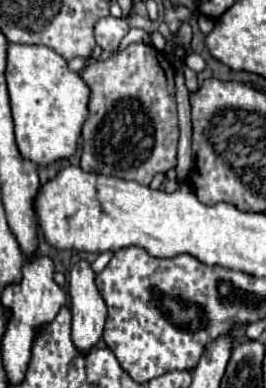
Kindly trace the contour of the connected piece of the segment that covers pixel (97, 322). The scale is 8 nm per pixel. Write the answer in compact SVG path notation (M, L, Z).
M80 261L70 269L70 311L72 341L82 355L88 355L102 339L108 305L94 285L94 271L88 261Z

